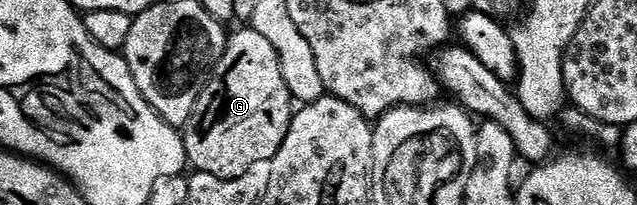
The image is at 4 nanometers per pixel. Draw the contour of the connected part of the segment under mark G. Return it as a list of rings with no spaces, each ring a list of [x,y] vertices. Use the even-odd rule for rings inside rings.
[[[245,28],[227,39],[224,54],[200,94],[182,137],[193,171],[235,180],[259,162],[271,163],[292,123],[294,99],[282,80],[274,44],[257,30]]]

